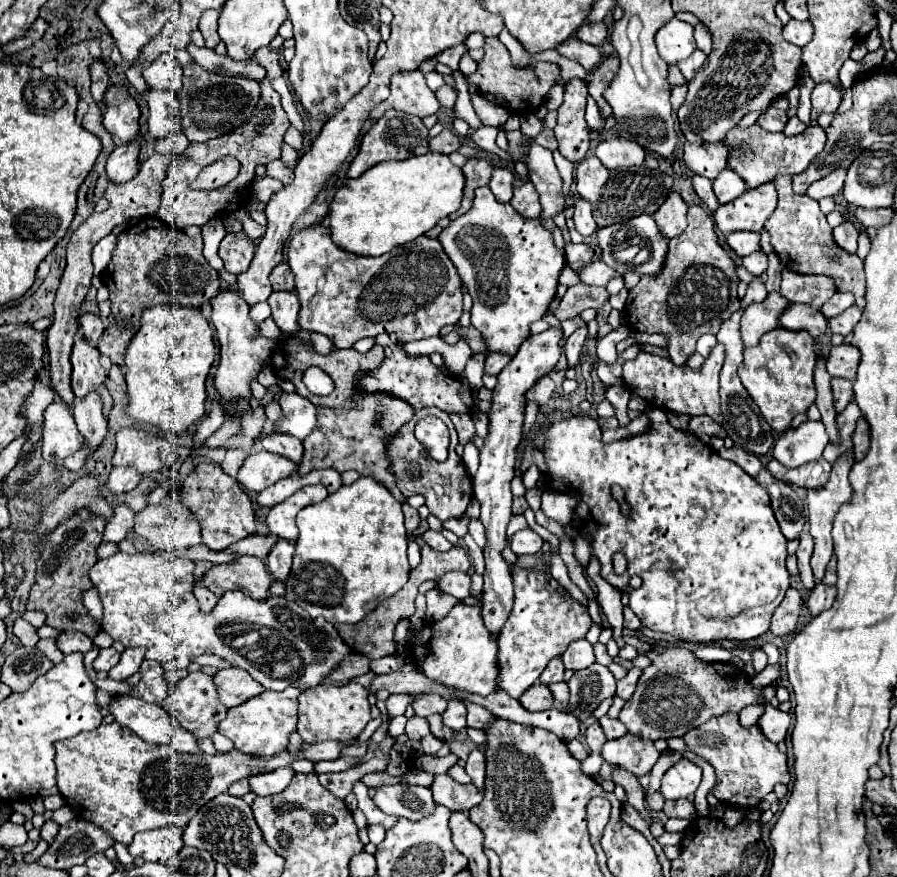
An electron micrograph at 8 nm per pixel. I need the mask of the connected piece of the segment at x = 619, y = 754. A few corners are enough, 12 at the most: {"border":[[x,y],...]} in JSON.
{"border":[[607,741],[603,759],[643,777],[659,759],[651,741]]}

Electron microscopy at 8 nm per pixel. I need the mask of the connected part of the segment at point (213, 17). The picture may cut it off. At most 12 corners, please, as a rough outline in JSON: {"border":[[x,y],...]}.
{"border":[[219,11],[201,15],[199,31],[205,47],[213,49],[221,41],[217,33]]}

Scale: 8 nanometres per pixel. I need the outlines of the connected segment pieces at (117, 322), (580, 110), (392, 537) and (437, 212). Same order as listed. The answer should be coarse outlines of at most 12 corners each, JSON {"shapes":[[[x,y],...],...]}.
{"shapes":[[[155,217],[119,235],[101,279],[97,349],[123,365],[153,305],[201,309],[221,291],[189,237]],[[587,83],[565,85],[555,137],[561,155],[579,163],[589,151]],[[359,477],[297,515],[285,595],[359,623],[409,579],[401,503]],[[443,153],[379,163],[327,213],[331,241],[379,257],[457,211]]]}

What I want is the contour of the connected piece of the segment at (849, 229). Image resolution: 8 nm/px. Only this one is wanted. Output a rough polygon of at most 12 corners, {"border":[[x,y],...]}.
{"border":[[849,219],[833,229],[837,245],[849,253],[857,251],[855,225]]}

